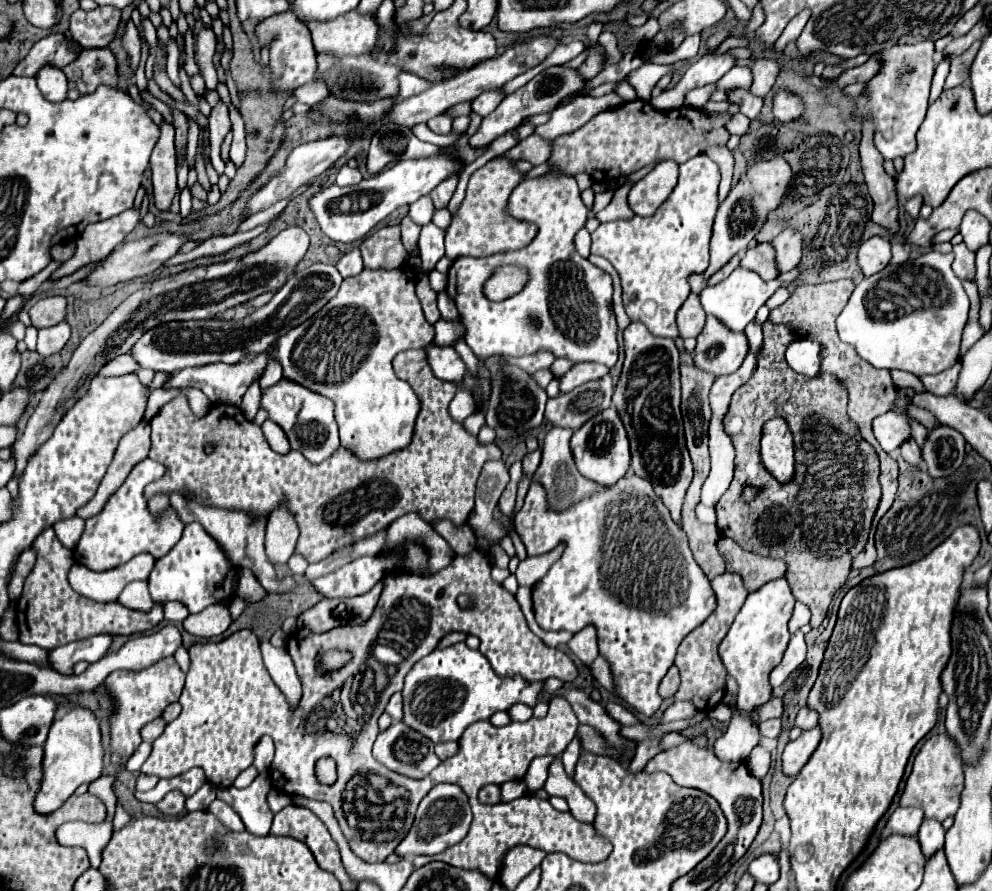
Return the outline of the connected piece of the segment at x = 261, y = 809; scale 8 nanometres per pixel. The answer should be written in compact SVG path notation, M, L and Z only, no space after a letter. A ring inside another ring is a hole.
M260 772L258 778L244 790L240 788L218 788L218 798L230 804L242 818L246 830L254 836L266 836L274 814L266 804L266 794L270 790L270 774Z

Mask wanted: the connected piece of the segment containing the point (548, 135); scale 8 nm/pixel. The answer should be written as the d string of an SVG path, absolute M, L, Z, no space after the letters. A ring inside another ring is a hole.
M614 92L600 96L600 98L580 96L566 106L558 106L556 110L552 110L550 120L542 126L536 126L534 134L544 140L554 140L556 136L574 132L576 128L586 124L592 116L596 116L598 112L604 112L608 108L616 108L616 104L622 104L622 98Z

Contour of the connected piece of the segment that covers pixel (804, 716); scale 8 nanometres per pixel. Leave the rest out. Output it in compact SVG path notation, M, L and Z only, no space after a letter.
M802 708L796 716L796 726L800 730L810 730L818 724L818 714L814 710L808 710L808 708Z

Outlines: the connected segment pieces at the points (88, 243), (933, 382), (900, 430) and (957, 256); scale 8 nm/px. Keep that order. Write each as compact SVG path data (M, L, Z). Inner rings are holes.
M128 208L122 214L112 216L108 220L88 224L88 228L84 228L84 232L76 240L74 256L70 260L66 260L52 274L52 278L72 274L82 266L108 256L126 238L126 234L132 232L132 228L138 224L138 220L140 220L140 210Z
M958 360L952 368L948 368L948 370L944 370L944 372L940 372L940 374L934 374L934 376L922 376L920 380L922 380L922 384L924 384L924 388L930 392L934 392L934 394L940 394L940 396L944 396L944 394L950 394L952 390L954 390L954 386L956 386L956 380L958 380L958 374L960 374L960 366L962 362Z
M886 412L874 418L872 426L874 426L874 436L884 452L896 450L910 436L908 422L894 412Z
M964 242L956 244L952 252L954 252L954 262L952 262L954 274L958 278L974 280L974 272L976 272L976 268L974 268L974 252L970 252Z

